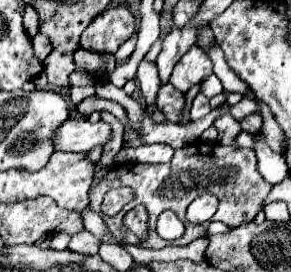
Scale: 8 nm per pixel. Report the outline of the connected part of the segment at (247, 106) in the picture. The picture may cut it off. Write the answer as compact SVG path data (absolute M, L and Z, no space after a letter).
M247 96L241 102L229 106L229 113L238 121L256 112L261 112L259 106L255 104L255 100L251 100Z

